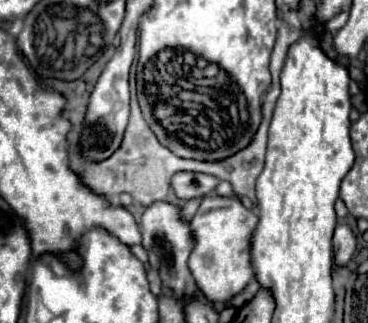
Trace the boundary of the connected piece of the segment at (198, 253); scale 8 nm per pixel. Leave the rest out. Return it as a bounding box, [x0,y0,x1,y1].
[190,195,258,303]

